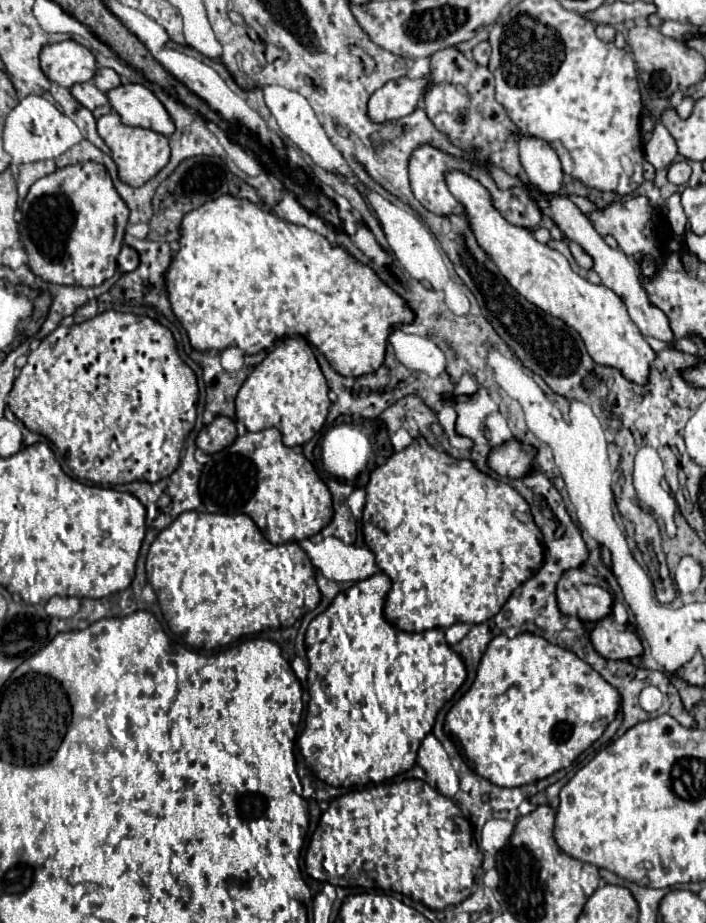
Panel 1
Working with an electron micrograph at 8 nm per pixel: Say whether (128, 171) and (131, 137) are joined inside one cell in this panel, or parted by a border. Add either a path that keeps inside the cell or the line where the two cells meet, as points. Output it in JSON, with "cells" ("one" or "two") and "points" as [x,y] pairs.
{"cells":"one","points":[[131,154]]}

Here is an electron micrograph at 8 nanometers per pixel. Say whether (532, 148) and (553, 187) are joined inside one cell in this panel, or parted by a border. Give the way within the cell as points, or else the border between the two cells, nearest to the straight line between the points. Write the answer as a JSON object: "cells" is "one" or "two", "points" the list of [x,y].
{"cells":"one","points":[[554,172]]}

